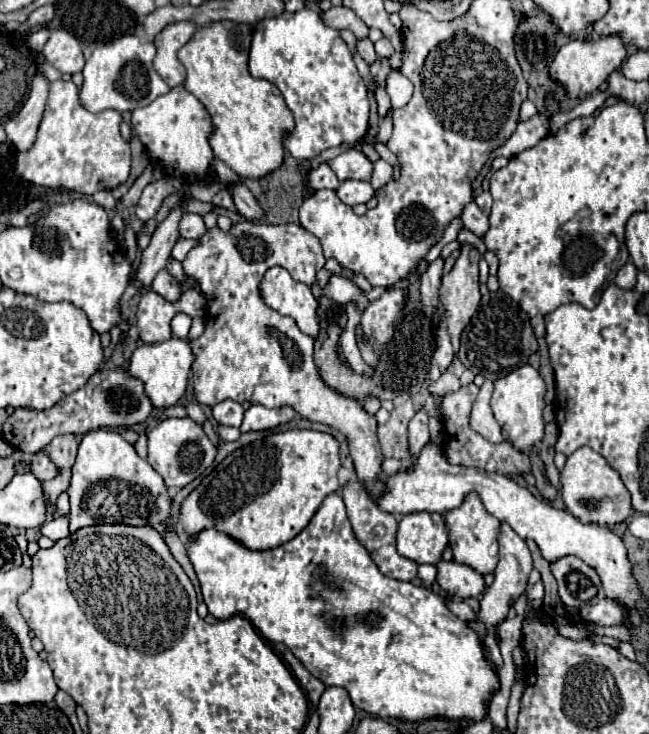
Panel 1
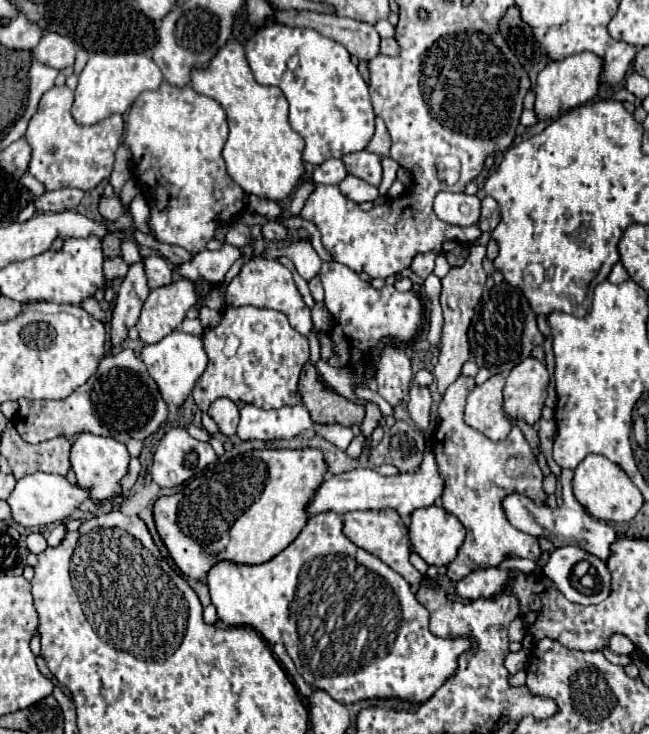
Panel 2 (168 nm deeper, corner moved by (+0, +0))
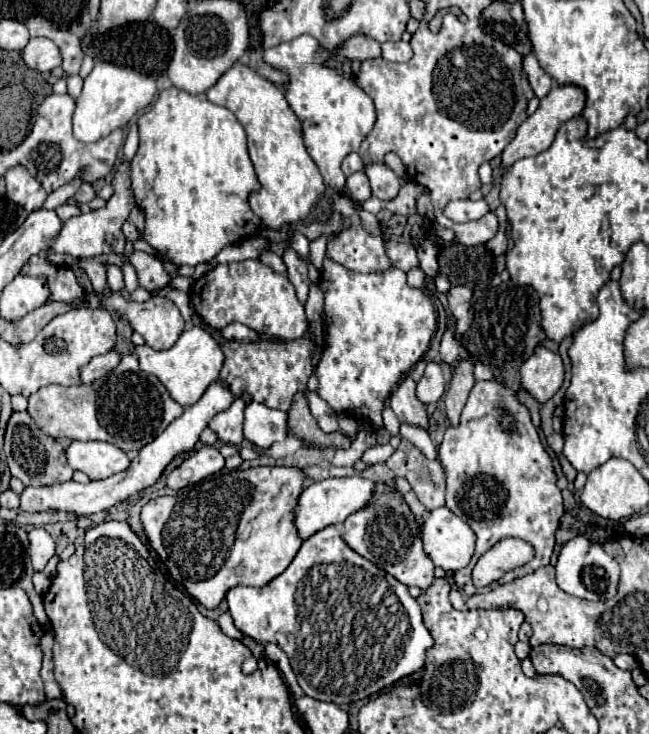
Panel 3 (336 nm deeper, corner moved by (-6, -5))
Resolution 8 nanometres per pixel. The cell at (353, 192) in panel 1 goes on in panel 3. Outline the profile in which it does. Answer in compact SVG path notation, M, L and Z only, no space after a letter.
M355 172L347 178L347 192L353 200L357 202L365 202L371 198L371 188L369 188L369 180L363 172Z

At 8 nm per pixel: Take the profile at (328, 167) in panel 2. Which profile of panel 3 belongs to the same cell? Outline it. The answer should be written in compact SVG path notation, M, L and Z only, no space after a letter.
M349 154L341 164L341 169L347 177L355 172L359 172L361 168L363 168L363 162L361 162L359 154Z

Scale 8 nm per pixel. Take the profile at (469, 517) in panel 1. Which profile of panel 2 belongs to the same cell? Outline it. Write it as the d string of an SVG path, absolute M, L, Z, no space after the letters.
M459 377L449 385L439 405L439 427L433 437L433 451L439 475L443 479L441 501L443 507L453 513L467 529L467 537L457 553L457 559L447 565L447 577L461 581L471 571L497 567L503 559L517 555L537 561L541 557L539 539L515 529L505 515L503 499L511 493L533 497L533 503L545 505L547 493L543 491L543 473L537 465L537 457L525 441L521 429L515 425L511 435L503 441L491 441L479 431L473 431L463 421L463 409L467 395L475 389L473 377Z

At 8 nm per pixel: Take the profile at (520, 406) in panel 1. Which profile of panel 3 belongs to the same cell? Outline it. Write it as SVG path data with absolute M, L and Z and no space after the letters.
M537 346L533 356L519 368L521 388L527 390L539 404L555 396L563 384L563 362L559 354Z

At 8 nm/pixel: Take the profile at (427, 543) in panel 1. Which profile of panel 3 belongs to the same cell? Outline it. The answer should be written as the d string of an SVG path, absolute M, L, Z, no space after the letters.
M447 506L429 512L421 538L425 554L443 570L465 568L475 552L475 532Z

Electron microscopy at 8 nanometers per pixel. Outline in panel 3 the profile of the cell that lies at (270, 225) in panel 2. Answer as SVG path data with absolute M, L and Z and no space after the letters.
M285 248L283 262L287 266L289 280L293 282L295 290L297 290L297 298L301 302L305 302L307 300L307 292L309 292L309 284L311 284L311 280L307 278L307 262L303 258L299 258L299 254L293 248Z

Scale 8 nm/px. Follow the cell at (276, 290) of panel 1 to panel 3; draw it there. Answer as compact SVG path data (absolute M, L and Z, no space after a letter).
M243 260L219 264L191 286L191 304L197 314L215 330L221 330L229 322L241 322L255 332L267 332L285 340L295 340L307 334L305 306L295 294L295 286L285 274L261 264L259 260Z

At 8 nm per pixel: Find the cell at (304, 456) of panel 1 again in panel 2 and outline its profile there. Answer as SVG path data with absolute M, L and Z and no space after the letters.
M261 449L219 461L187 481L175 495L159 497L153 503L157 533L181 573L195 581L203 581L209 569L219 561L231 561L237 565L271 561L277 553L289 547L305 527L309 519L305 505L317 491L317 485L321 485L325 471L325 459L319 449Z

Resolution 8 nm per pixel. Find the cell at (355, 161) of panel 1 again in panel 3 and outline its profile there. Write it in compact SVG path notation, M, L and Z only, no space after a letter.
M365 164L363 172L367 174L367 178L371 182L373 196L377 196L379 200L391 200L397 196L399 188L401 188L399 176L387 164L371 164L371 166Z

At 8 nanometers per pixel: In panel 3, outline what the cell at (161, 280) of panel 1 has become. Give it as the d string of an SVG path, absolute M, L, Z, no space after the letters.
M131 252L129 254L131 264L137 270L139 276L139 284L147 290L159 290L163 286L167 286L171 282L171 274L165 270L163 262L155 256L149 256L147 252Z

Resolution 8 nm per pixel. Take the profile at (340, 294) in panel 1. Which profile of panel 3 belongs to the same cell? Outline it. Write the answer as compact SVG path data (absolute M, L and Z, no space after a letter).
M325 258L319 286L325 292L325 326L327 326L327 346L315 368L319 378L317 394L329 402L337 412L351 412L355 418L379 428L383 424L381 410L385 398L397 386L397 382L421 360L427 352L431 336L437 330L437 310L429 296L421 290L409 288L405 272L399 268L389 268L383 274L359 274L347 270Z

